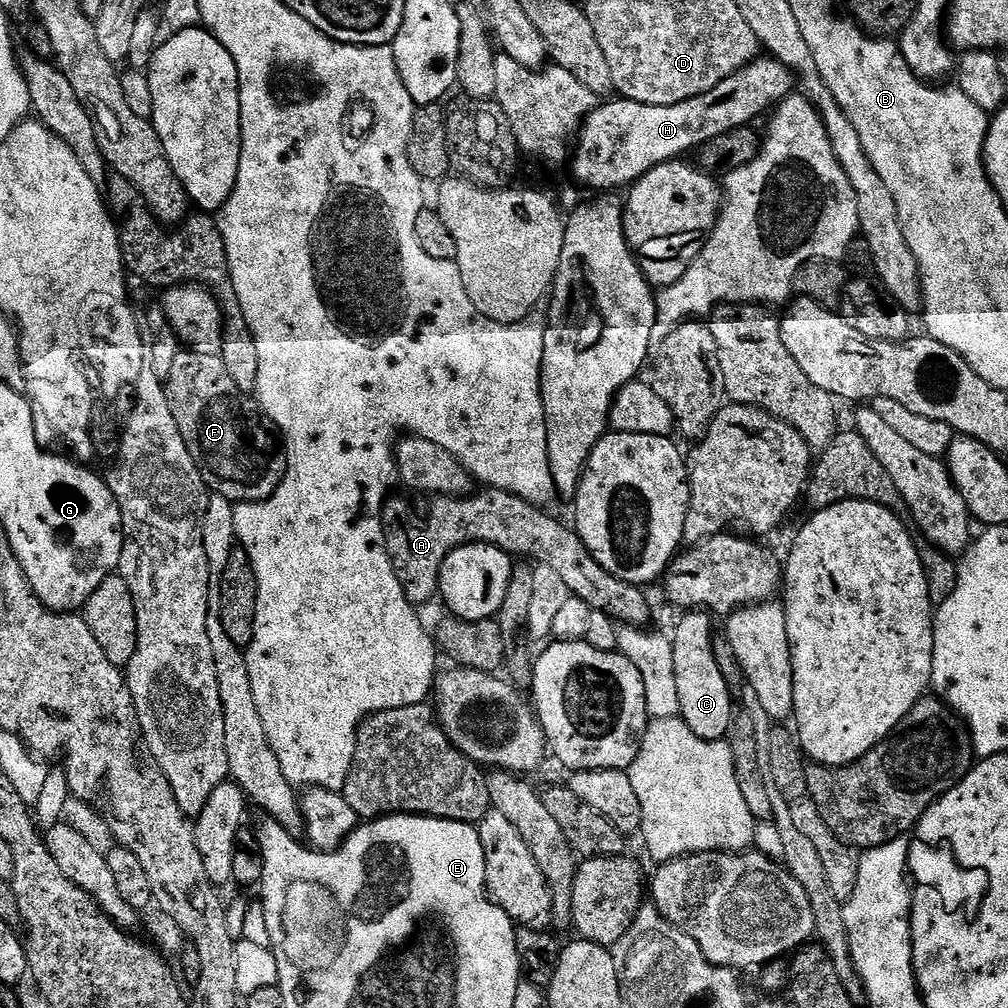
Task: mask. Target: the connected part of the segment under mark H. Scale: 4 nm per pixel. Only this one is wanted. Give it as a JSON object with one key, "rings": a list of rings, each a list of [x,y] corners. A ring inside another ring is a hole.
{"rings":[[[757,58],[718,82],[714,90],[674,106],[650,106],[623,98],[601,103],[583,120],[570,160],[572,172],[582,183],[596,188],[592,190],[627,189],[654,166],[683,157],[691,148],[698,150],[718,134],[749,127],[764,111],[787,101],[792,84],[794,88],[792,69],[773,58]]]}

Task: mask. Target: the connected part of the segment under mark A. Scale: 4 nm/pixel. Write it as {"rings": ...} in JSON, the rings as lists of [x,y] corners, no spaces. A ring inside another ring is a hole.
{"rings":[[[488,488],[487,490],[480,491],[484,492],[478,493],[477,496],[468,494],[463,498],[458,496],[437,496],[435,498],[429,499],[431,501],[429,502],[428,509],[426,509],[425,512],[419,512],[419,510],[416,509],[415,506],[412,505],[408,500],[395,500],[395,498],[392,498],[389,499],[387,503],[385,503],[382,515],[384,517],[384,530],[386,533],[386,539],[388,541],[388,556],[392,559],[392,565],[396,571],[398,582],[402,582],[402,590],[406,594],[406,598],[409,600],[409,602],[411,602],[411,604],[414,606],[421,606],[420,604],[426,603],[427,600],[432,600],[434,598],[437,599],[438,593],[440,591],[440,571],[442,570],[442,562],[446,562],[446,558],[449,556],[449,554],[451,554],[451,552],[453,552],[455,548],[461,548],[463,544],[495,544],[496,547],[501,548],[504,552],[508,553],[508,555],[513,558],[528,558],[524,556],[533,556],[533,561],[535,561],[537,565],[545,564],[546,566],[550,566],[551,569],[555,569],[556,573],[559,573],[563,581],[566,582],[566,586],[569,587],[571,595],[586,601],[586,603],[588,603],[589,609],[598,612],[605,612],[605,614],[607,616],[611,616],[613,620],[617,622],[623,622],[628,626],[647,625],[648,600],[646,597],[644,597],[645,589],[635,584],[631,584],[630,582],[622,582],[618,578],[609,576],[608,572],[602,566],[598,566],[598,562],[593,558],[592,555],[589,554],[588,547],[581,542],[579,534],[576,533],[576,531],[574,531],[571,527],[569,527],[569,525],[567,528],[567,526],[564,525],[562,521],[555,520],[555,518],[552,516],[547,516],[547,514],[544,513],[547,511],[545,511],[543,507],[531,504],[529,500],[518,498],[514,494],[504,492],[500,488]]]}

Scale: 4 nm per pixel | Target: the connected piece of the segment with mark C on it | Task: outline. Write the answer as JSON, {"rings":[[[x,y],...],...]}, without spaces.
{"rings":[[[688,610],[683,613],[684,616],[680,620],[680,625],[676,628],[676,636],[673,635],[671,637],[672,649],[674,650],[674,678],[678,682],[678,686],[676,687],[674,693],[674,699],[680,703],[680,712],[678,711],[679,719],[684,720],[686,722],[686,726],[690,726],[690,730],[694,730],[694,734],[698,734],[698,738],[702,738],[703,740],[723,740],[725,737],[729,735],[732,731],[732,722],[734,719],[734,711],[732,712],[732,698],[734,702],[734,692],[732,696],[732,692],[728,689],[728,680],[724,677],[724,672],[720,669],[720,664],[716,661],[716,656],[712,653],[712,620],[713,617],[709,615],[707,611],[704,610]]]}

